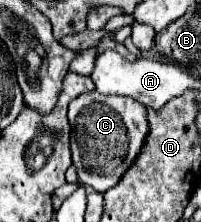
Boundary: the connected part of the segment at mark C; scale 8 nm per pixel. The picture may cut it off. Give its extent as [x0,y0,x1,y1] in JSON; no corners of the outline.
[68,91,150,193]

